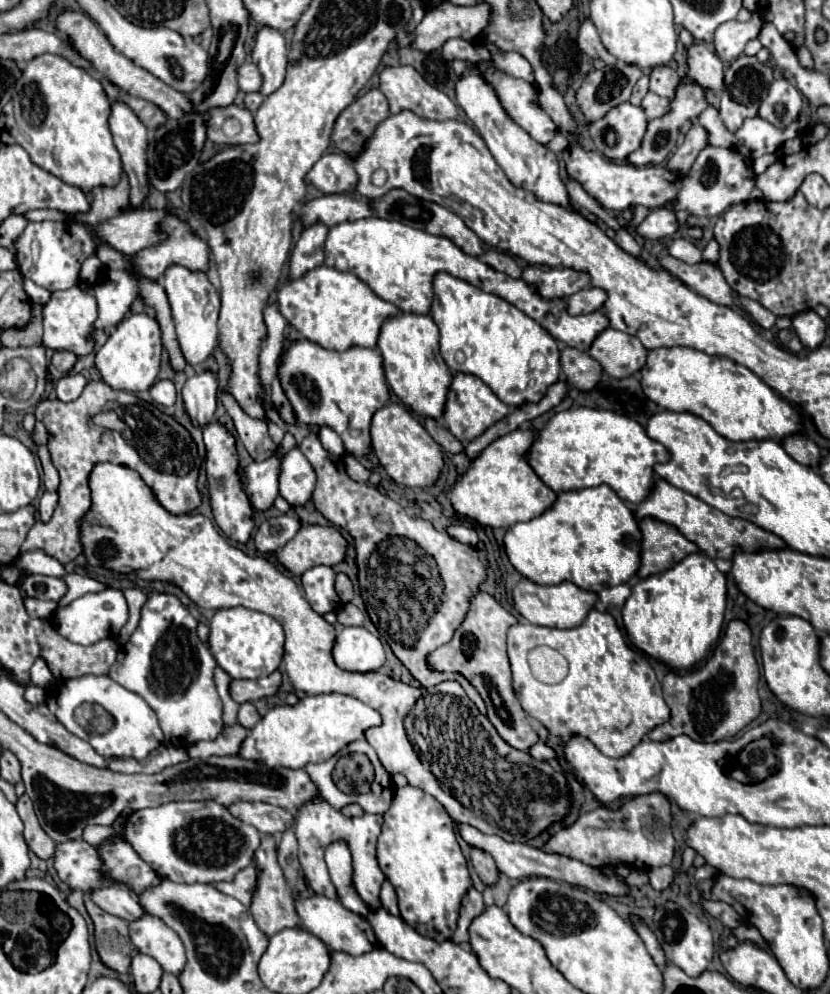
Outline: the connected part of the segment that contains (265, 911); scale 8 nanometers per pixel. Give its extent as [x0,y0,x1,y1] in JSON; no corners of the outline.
[251,835,301,937]

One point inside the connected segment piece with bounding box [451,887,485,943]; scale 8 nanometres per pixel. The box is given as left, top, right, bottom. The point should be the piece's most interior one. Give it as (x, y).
(472, 905)

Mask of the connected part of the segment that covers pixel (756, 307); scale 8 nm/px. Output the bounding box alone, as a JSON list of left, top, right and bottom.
[739,297,775,329]

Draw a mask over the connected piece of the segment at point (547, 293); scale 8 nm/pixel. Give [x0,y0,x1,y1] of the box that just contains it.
[521,265,589,299]

